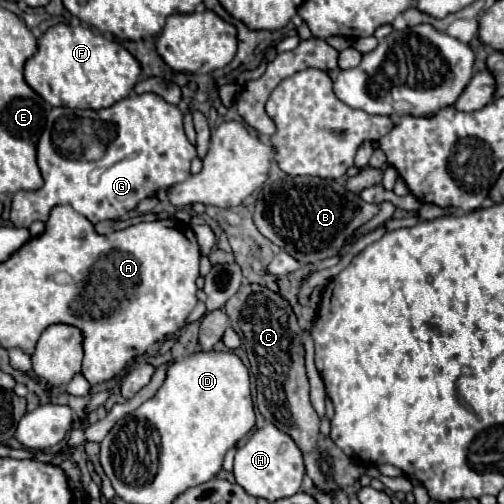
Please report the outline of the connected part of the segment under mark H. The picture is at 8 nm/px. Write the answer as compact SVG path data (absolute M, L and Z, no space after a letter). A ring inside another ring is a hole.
M272 423L258 429L244 445L238 447L234 457L234 477L236 483L252 497L264 497L274 503L278 499L290 497L300 491L304 479L304 463L302 453L296 443L282 431L278 431Z

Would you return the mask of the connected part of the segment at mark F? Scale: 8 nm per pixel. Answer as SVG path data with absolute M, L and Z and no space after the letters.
M64 23L50 27L38 39L38 51L24 65L26 83L52 107L104 109L132 91L140 77L140 63L116 41L86 27L72 29Z

